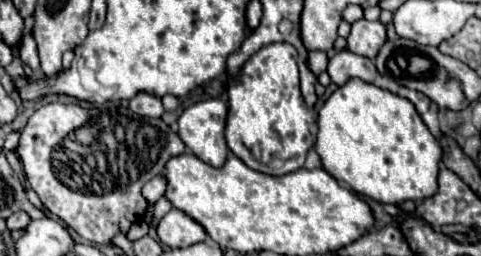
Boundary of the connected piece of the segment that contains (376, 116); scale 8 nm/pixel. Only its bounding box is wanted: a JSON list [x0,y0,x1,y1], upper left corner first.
[315,78,443,204]

